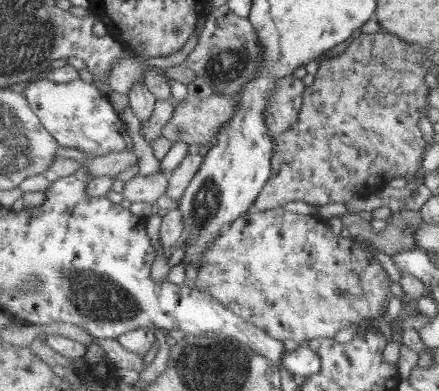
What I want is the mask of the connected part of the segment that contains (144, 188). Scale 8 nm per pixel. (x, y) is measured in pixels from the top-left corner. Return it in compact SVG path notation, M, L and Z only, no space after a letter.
M166 172L146 176L136 174L124 183L122 195L130 202L146 202L152 205L166 194L168 187L170 178Z

